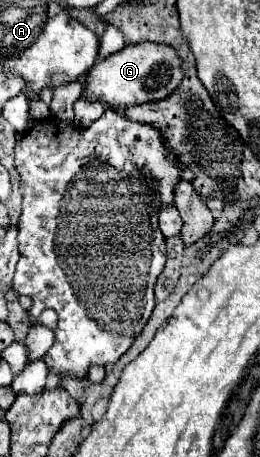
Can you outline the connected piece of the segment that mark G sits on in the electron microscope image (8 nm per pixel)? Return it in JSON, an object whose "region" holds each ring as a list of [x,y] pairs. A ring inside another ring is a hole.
{"region":[[[136,43],[126,45],[116,55],[100,59],[86,75],[86,95],[106,105],[140,105],[168,97],[182,81],[182,59],[164,43]]]}

